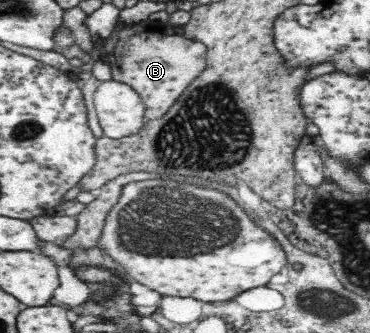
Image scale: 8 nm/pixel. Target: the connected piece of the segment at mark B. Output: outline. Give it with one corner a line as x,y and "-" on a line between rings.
140,21
140,26
117,26
110,37
105,40
99,39
96,44
104,46
101,48
100,59
112,66
112,79
132,87
142,97
148,120
155,121
162,118
172,108
178,97
192,84
192,81
202,74
207,66
207,49
204,43
182,38
182,36
166,36
163,32
144,28
142,24
146,22

